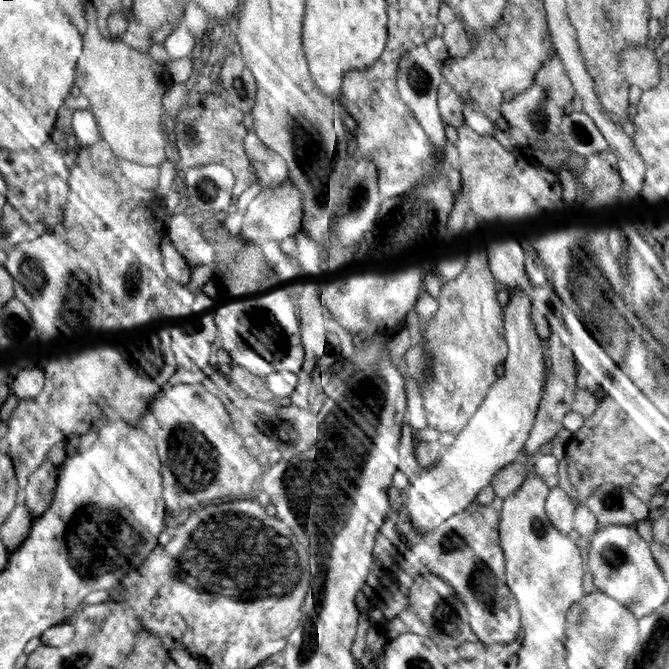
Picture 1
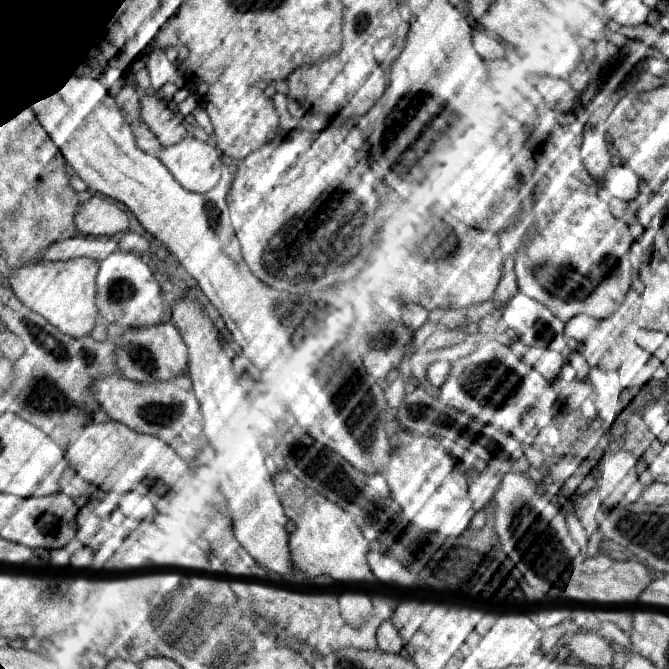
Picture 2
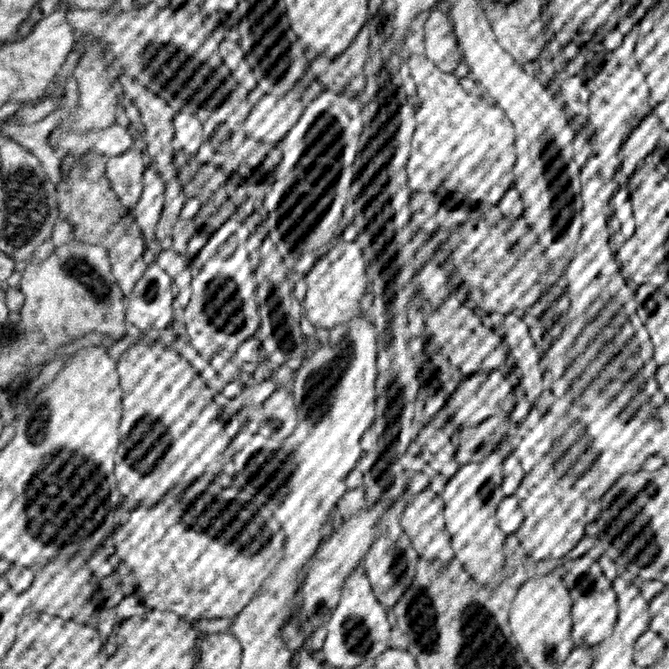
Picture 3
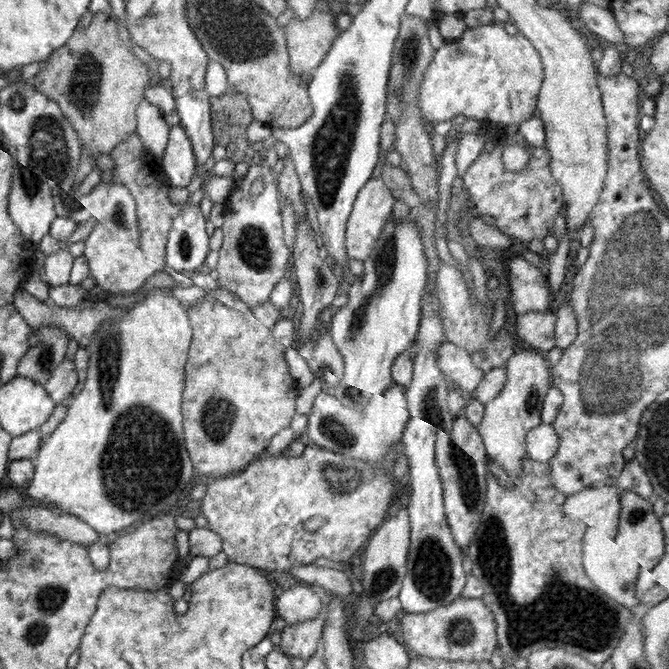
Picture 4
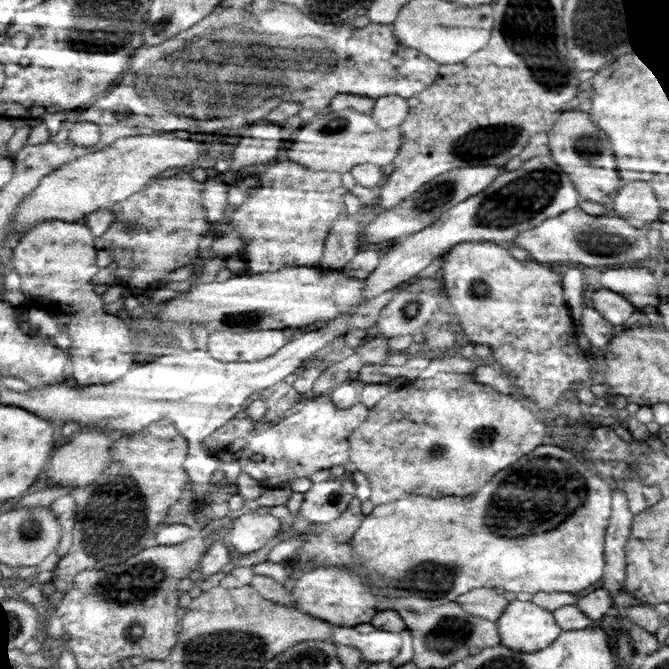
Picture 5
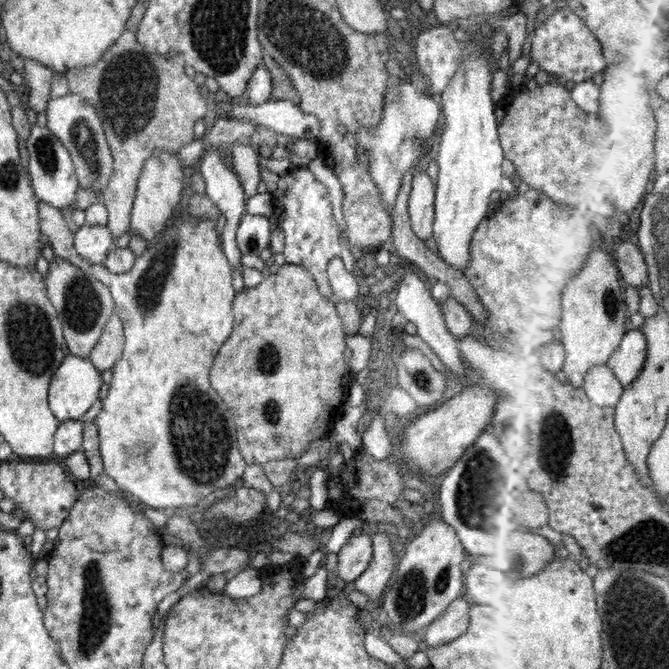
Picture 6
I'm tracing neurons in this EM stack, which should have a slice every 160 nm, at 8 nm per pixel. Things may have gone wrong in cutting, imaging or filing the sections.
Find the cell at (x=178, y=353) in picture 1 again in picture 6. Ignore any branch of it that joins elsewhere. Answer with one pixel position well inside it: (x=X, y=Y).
(x=253, y=235)

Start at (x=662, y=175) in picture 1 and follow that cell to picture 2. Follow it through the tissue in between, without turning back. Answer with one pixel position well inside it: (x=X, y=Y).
(x=165, y=591)

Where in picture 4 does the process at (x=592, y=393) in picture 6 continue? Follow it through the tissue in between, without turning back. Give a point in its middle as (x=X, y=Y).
(x=543, y=443)

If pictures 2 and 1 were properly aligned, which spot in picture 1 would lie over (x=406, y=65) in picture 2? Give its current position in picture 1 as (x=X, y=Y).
(x=61, y=605)

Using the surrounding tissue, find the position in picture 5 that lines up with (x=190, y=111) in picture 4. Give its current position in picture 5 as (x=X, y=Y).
(x=207, y=544)

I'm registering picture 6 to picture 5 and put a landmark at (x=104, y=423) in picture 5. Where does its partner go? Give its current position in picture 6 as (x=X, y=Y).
(x=389, y=46)

